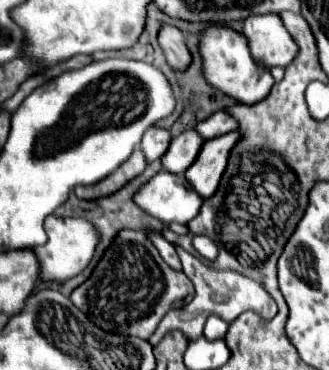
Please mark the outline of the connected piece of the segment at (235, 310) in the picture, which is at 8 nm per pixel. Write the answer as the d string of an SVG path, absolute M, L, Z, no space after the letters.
M174 246L174 248L178 252L180 260L182 260L184 274L196 286L196 296L194 296L194 300L190 304L186 304L182 308L176 308L176 310L170 310L162 318L160 326L150 336L150 344L152 346L156 346L164 338L164 334L172 332L172 330L180 330L190 341L199 338L203 334L203 326L206 318L212 316L212 314L224 318L224 322L228 322L228 324L232 320L236 320L242 312L248 312L248 310L256 312L264 320L272 320L276 316L276 302L270 298L268 292L264 292L264 288L258 282L254 282L254 280L250 280L250 278L246 278L246 276L242 276L238 272L220 272L220 270L206 268L198 258L194 258L186 250L182 250L178 246Z

